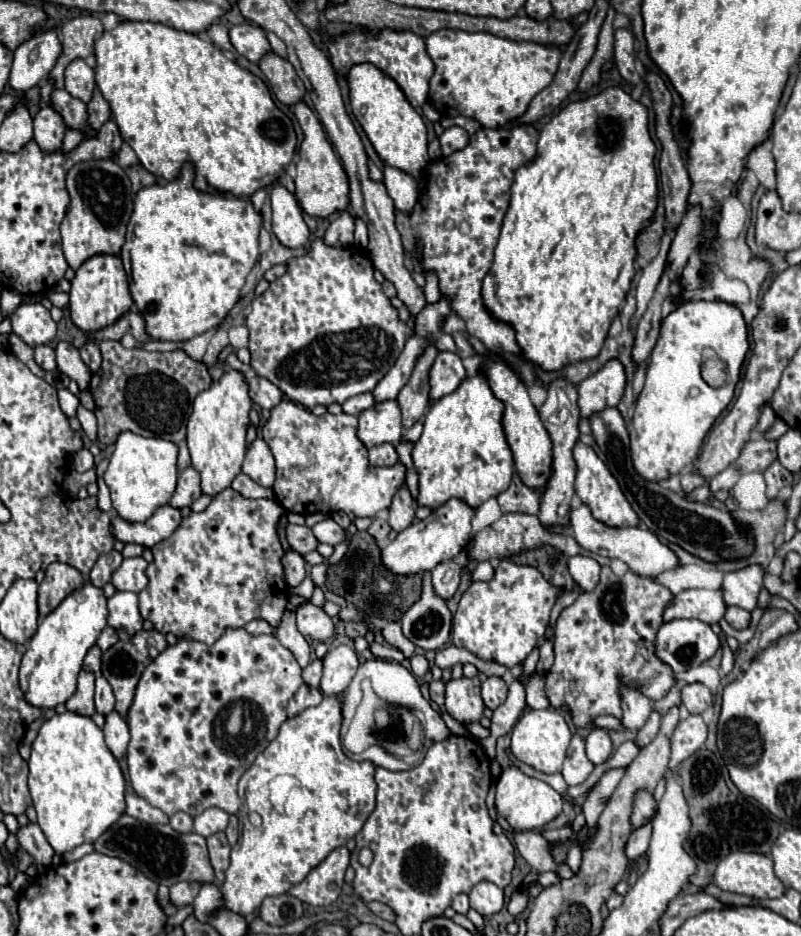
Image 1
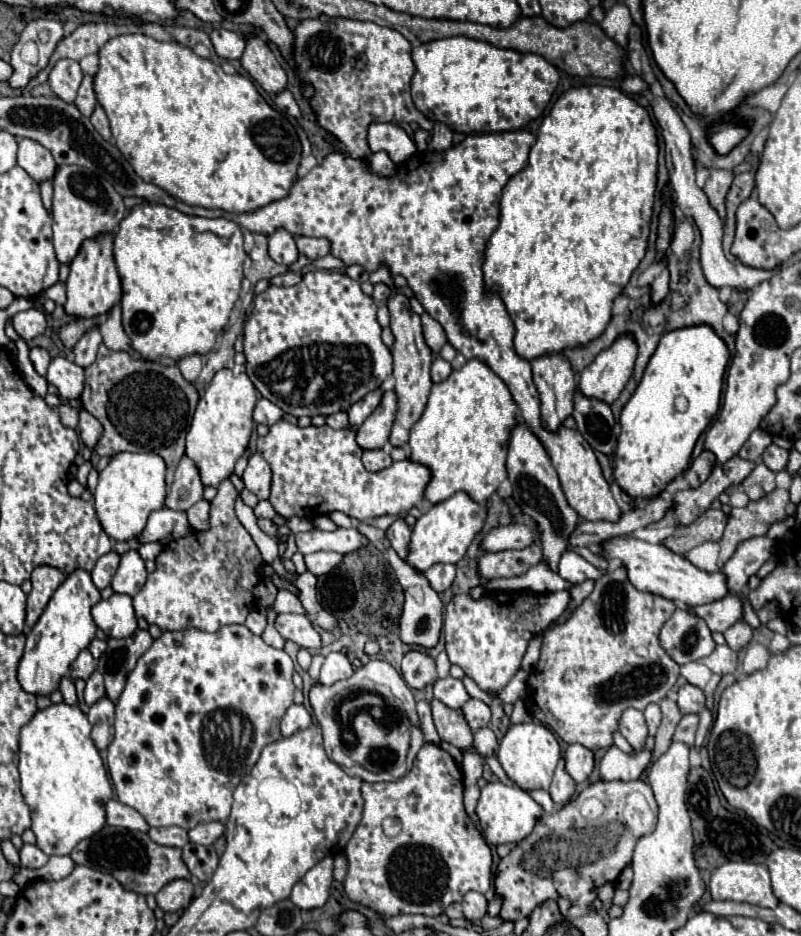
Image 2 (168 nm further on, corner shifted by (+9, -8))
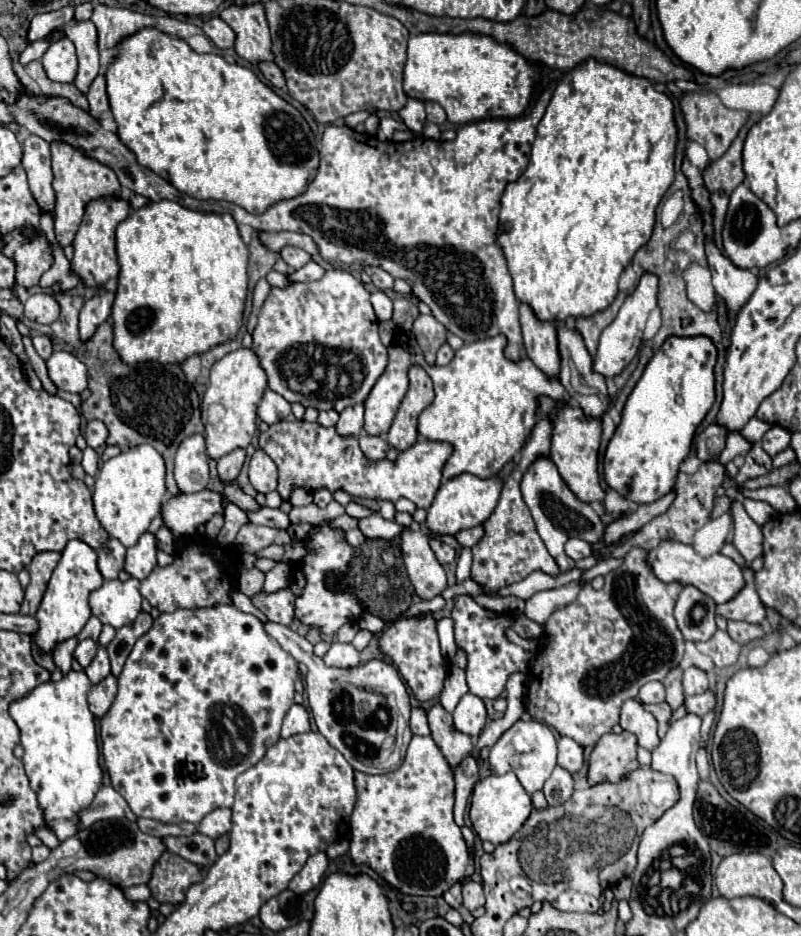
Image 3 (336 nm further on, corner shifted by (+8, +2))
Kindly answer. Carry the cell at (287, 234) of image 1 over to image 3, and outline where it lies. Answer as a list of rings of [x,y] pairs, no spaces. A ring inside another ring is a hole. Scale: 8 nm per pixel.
[[[286,246],[286,248],[280,252],[280,256],[282,256],[284,262],[286,262],[290,268],[294,268],[294,270],[302,268],[306,262],[312,260],[312,256],[310,256],[308,252],[304,252],[302,248],[294,248],[294,246]]]

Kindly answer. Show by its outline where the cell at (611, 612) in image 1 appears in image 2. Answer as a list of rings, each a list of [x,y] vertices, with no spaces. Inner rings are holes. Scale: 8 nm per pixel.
[[[623,566],[605,572],[599,580],[595,580],[593,592],[579,608],[575,608],[573,616],[565,624],[543,632],[541,658],[529,676],[529,710],[533,718],[549,726],[567,744],[577,742],[591,748],[593,752],[611,746],[621,712],[629,706],[645,710],[647,704],[661,702],[679,678],[679,666],[667,656],[657,638],[663,622],[669,620],[673,612],[675,604],[671,600],[637,590],[627,580]],[[567,670],[575,670],[575,678],[563,682],[563,674]]]

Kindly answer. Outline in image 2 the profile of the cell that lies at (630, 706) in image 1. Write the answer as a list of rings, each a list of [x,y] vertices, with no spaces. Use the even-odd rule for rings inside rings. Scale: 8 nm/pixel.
[[[627,708],[619,720],[619,732],[639,752],[647,738],[647,726],[645,726],[643,712],[635,710],[635,708]]]

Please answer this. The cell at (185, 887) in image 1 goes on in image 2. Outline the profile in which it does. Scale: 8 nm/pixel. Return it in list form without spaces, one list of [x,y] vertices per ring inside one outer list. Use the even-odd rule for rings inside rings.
[[[173,880],[157,892],[157,904],[165,912],[179,912],[189,906],[193,898],[193,884],[189,880]]]

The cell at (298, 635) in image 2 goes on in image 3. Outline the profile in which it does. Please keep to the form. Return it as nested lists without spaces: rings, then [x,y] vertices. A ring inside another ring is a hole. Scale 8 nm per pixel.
[[[282,588],[278,592],[258,592],[250,596],[252,604],[266,614],[268,620],[288,626],[294,620],[294,594],[290,588]]]

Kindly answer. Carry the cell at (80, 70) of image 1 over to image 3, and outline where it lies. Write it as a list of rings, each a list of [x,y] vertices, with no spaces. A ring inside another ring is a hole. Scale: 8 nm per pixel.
[[[66,36],[60,40],[54,40],[42,56],[42,66],[50,80],[72,82],[78,68],[74,44]]]

